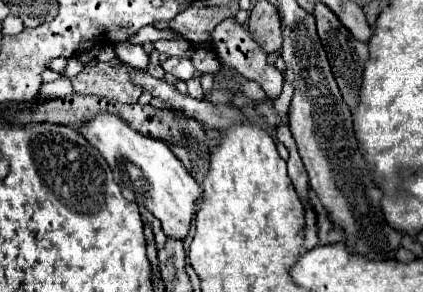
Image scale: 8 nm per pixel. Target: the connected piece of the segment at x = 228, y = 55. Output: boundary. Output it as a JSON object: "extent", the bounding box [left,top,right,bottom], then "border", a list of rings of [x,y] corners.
{"extent":[211,16,283,100],"border":[[[231,16],[231,18],[225,18],[223,22],[219,22],[219,24],[215,26],[215,30],[211,32],[211,44],[213,44],[213,50],[215,50],[215,54],[217,54],[217,58],[219,58],[219,62],[221,62],[223,66],[233,66],[233,68],[235,68],[239,74],[243,74],[247,80],[257,82],[257,84],[265,90],[265,94],[267,94],[269,98],[273,98],[273,100],[281,94],[281,88],[283,88],[283,74],[281,74],[275,66],[271,66],[271,64],[267,62],[267,54],[265,54],[263,48],[251,38],[247,26],[235,22],[233,16]]]}

